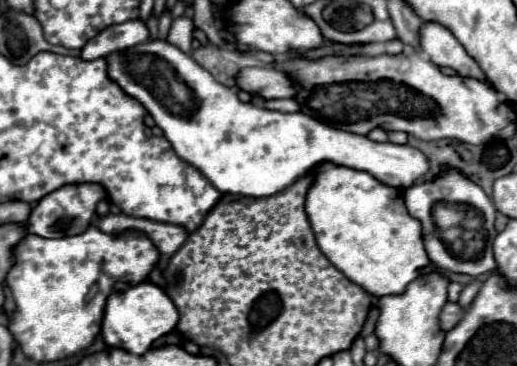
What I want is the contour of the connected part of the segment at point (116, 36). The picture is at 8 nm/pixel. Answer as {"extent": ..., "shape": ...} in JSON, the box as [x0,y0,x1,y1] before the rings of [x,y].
{"extent":[81,20,149,60],"shape":[[[127,20],[127,24],[113,24],[111,28],[105,28],[95,36],[95,40],[89,40],[81,48],[81,60],[95,60],[103,58],[115,50],[125,50],[135,44],[141,44],[149,38],[149,30],[145,22],[141,20]]]}

